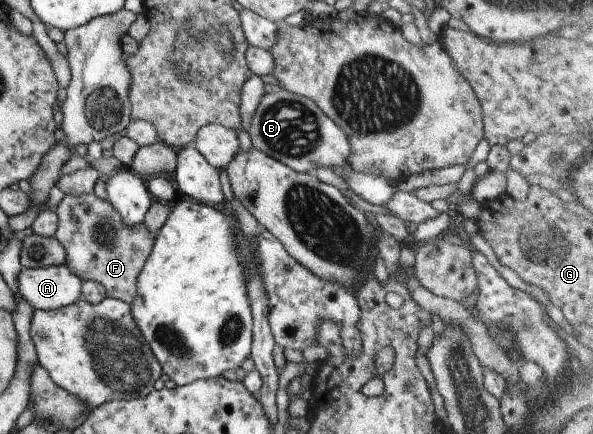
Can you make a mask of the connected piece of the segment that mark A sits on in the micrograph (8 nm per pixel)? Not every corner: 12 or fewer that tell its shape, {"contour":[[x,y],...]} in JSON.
{"contour":[[65,265],[23,267],[16,291],[34,310],[76,301],[83,281]]}

